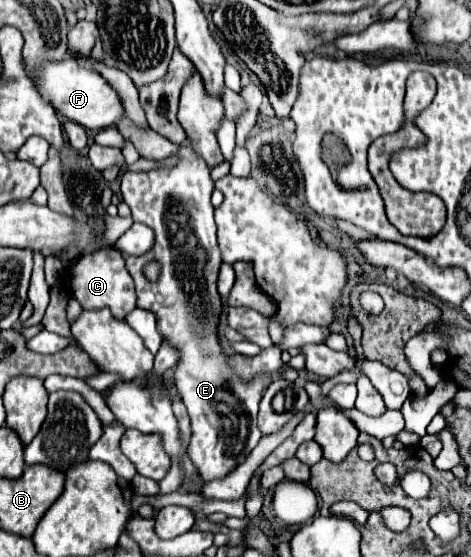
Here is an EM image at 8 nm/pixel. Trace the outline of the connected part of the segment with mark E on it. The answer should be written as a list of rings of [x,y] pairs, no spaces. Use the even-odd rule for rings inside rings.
[[[189,142],[181,144],[175,156],[177,156],[175,166],[159,166],[147,172],[123,174],[123,180],[121,180],[123,202],[131,208],[135,222],[147,224],[155,232],[153,248],[141,256],[129,256],[127,270],[131,278],[135,280],[137,306],[155,314],[157,330],[163,342],[175,344],[175,350],[179,350],[179,362],[175,364],[173,382],[175,382],[177,394],[181,396],[191,416],[193,436],[189,444],[189,458],[195,462],[195,468],[199,470],[203,480],[209,482],[209,480],[227,476],[257,446],[261,438],[261,432],[257,428],[259,402],[261,402],[263,390],[271,384],[271,378],[253,378],[251,382],[239,382],[239,378],[231,374],[231,366],[227,366],[227,354],[223,352],[219,344],[219,336],[217,336],[217,324],[223,310],[221,296],[217,292],[217,276],[219,276],[219,266],[223,264],[223,260],[217,246],[213,206],[211,206],[211,192],[215,188],[215,182],[209,176],[211,168],[199,154],[195,154]],[[151,258],[159,260],[163,266],[161,282],[157,280],[153,284],[147,282],[143,276],[143,264],[147,264]]]

